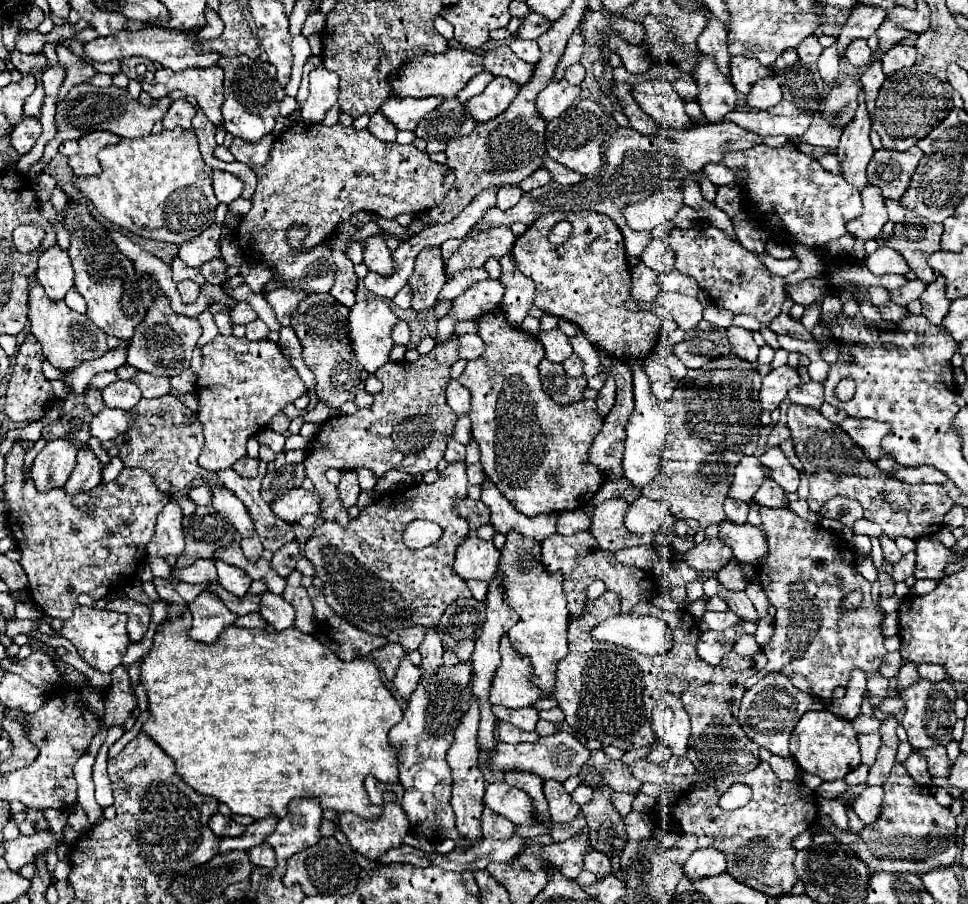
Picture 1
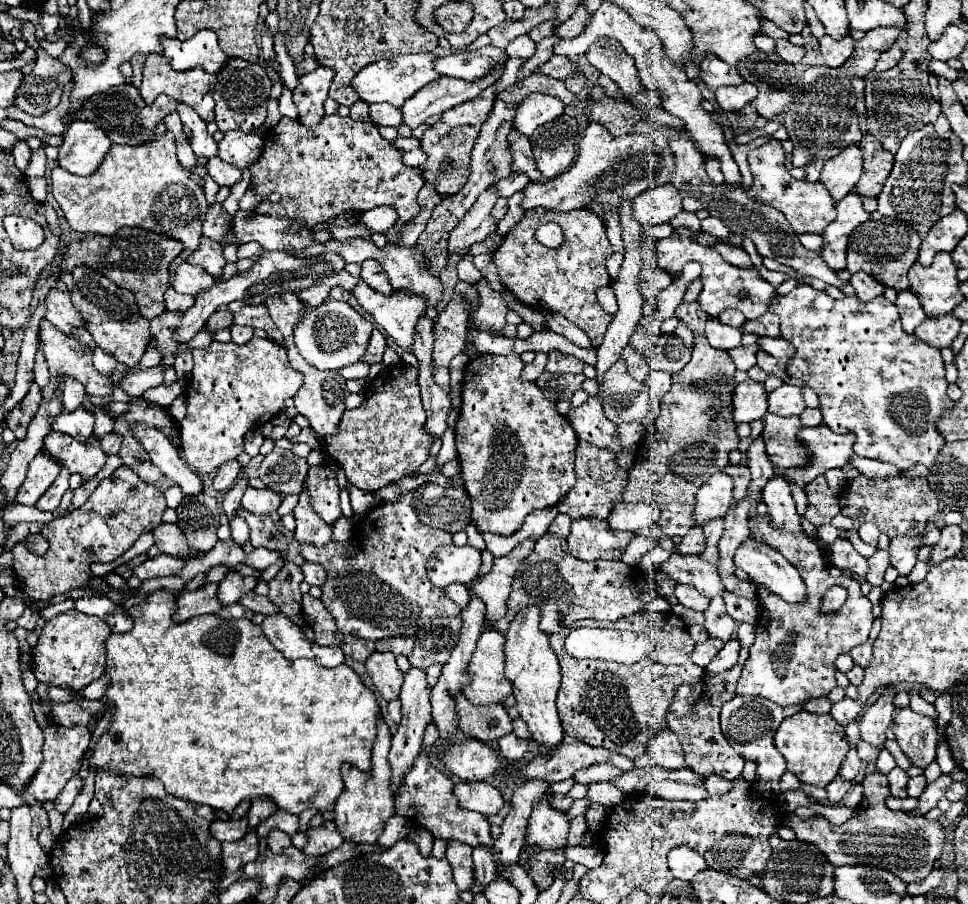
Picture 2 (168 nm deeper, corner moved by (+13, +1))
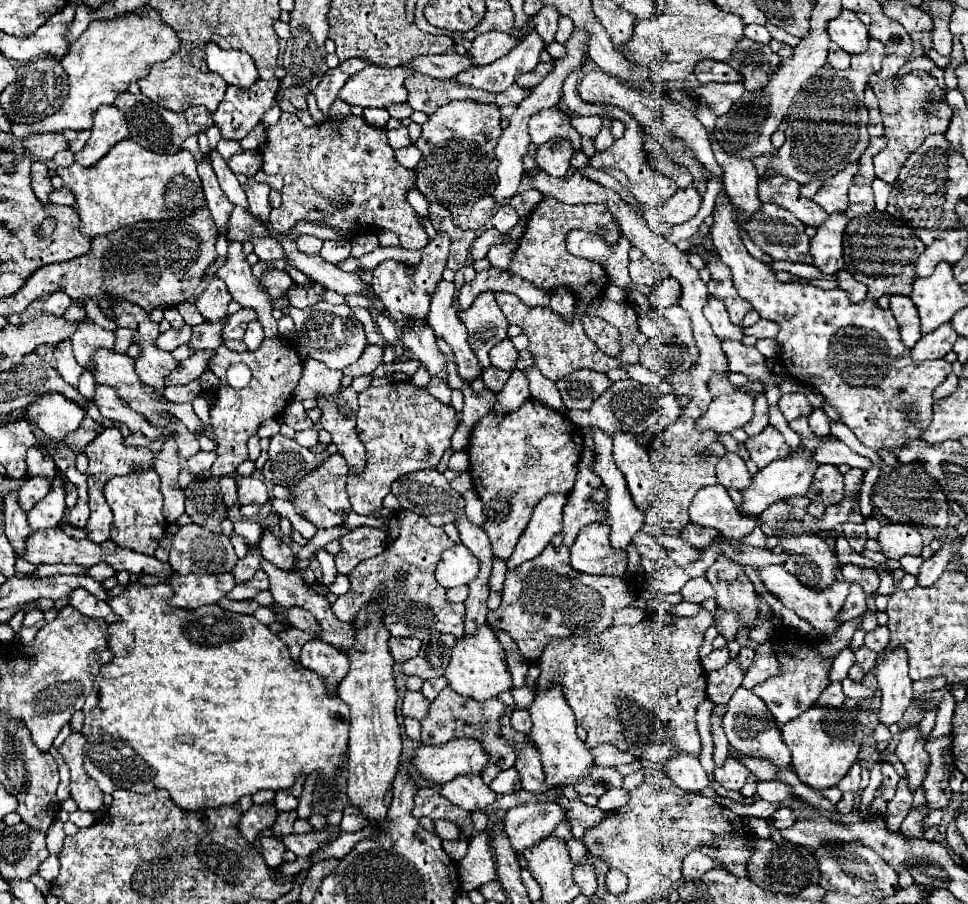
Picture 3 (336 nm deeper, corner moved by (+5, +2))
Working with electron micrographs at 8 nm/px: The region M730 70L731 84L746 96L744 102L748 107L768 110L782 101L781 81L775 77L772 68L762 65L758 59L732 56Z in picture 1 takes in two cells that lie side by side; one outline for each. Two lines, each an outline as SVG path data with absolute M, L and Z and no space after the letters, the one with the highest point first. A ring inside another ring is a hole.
M743 55L732 56L730 70L731 84L744 96L750 96L755 83L773 74L772 68L762 65L758 59Z
M775 74L768 75L755 83L751 88L750 96L746 96L744 101L748 107L759 110L768 110L782 101L783 92L781 81L775 77Z

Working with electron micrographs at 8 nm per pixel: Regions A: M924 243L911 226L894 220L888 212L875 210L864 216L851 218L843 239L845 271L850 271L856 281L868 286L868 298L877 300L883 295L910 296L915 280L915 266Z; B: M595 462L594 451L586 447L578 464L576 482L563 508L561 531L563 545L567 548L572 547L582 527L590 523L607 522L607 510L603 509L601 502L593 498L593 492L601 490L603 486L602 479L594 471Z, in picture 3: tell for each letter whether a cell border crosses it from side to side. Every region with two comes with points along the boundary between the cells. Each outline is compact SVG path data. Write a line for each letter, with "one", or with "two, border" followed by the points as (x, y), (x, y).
A: one
B: one

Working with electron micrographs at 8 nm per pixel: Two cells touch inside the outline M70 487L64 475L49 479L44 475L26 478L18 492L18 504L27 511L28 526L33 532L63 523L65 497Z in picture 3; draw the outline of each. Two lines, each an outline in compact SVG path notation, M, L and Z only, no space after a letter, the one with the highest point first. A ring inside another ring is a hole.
M57 474L46 497L27 511L28 526L33 532L63 523L63 516L67 510L64 499L69 487L69 480L64 475Z
M38 475L37 477L29 476L29 478L26 478L26 481L24 481L24 485L17 491L18 504L20 504L20 507L22 507L24 511L30 511L43 497L46 497L52 485L52 479L44 475Z

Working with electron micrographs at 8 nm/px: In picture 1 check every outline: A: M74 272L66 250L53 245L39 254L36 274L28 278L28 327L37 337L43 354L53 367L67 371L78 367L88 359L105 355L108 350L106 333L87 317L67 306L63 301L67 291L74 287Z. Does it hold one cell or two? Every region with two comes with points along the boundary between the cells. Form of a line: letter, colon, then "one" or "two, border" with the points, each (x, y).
A: two, border (35, 275), (43, 291), (50, 298), (54, 300), (62, 299)

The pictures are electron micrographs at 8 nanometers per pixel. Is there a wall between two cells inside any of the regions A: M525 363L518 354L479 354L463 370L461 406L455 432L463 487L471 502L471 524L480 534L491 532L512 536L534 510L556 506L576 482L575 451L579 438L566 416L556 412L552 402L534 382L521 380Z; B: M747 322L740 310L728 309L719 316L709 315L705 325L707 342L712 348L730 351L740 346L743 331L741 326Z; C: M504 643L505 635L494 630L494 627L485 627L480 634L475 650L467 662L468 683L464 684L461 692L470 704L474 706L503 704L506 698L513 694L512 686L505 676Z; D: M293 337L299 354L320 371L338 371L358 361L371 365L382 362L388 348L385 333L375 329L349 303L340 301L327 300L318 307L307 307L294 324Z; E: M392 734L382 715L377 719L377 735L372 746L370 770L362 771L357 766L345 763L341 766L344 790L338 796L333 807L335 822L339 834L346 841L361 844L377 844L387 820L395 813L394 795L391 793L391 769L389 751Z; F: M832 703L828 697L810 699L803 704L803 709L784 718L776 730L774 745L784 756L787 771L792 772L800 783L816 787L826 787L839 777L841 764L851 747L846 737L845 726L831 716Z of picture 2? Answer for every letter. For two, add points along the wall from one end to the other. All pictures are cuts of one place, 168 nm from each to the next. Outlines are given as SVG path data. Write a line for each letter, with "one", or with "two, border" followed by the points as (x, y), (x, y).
A: one
B: two, border (719, 316), (718, 318), (723, 323), (740, 329)
C: one
D: two, border (374, 328), (371, 331), (365, 351), (361, 355), (361, 360)
E: one
F: two, border (802, 709), (811, 712), (829, 713)

